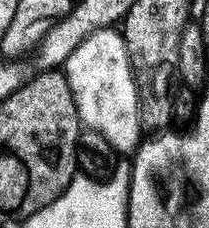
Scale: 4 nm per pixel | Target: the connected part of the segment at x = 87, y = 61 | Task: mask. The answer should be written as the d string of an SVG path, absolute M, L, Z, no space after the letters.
M113 29L92 32L66 58L64 74L74 94L81 126L96 132L123 156L133 156L144 132L138 120L138 94L134 75L130 72L126 43L121 34Z

